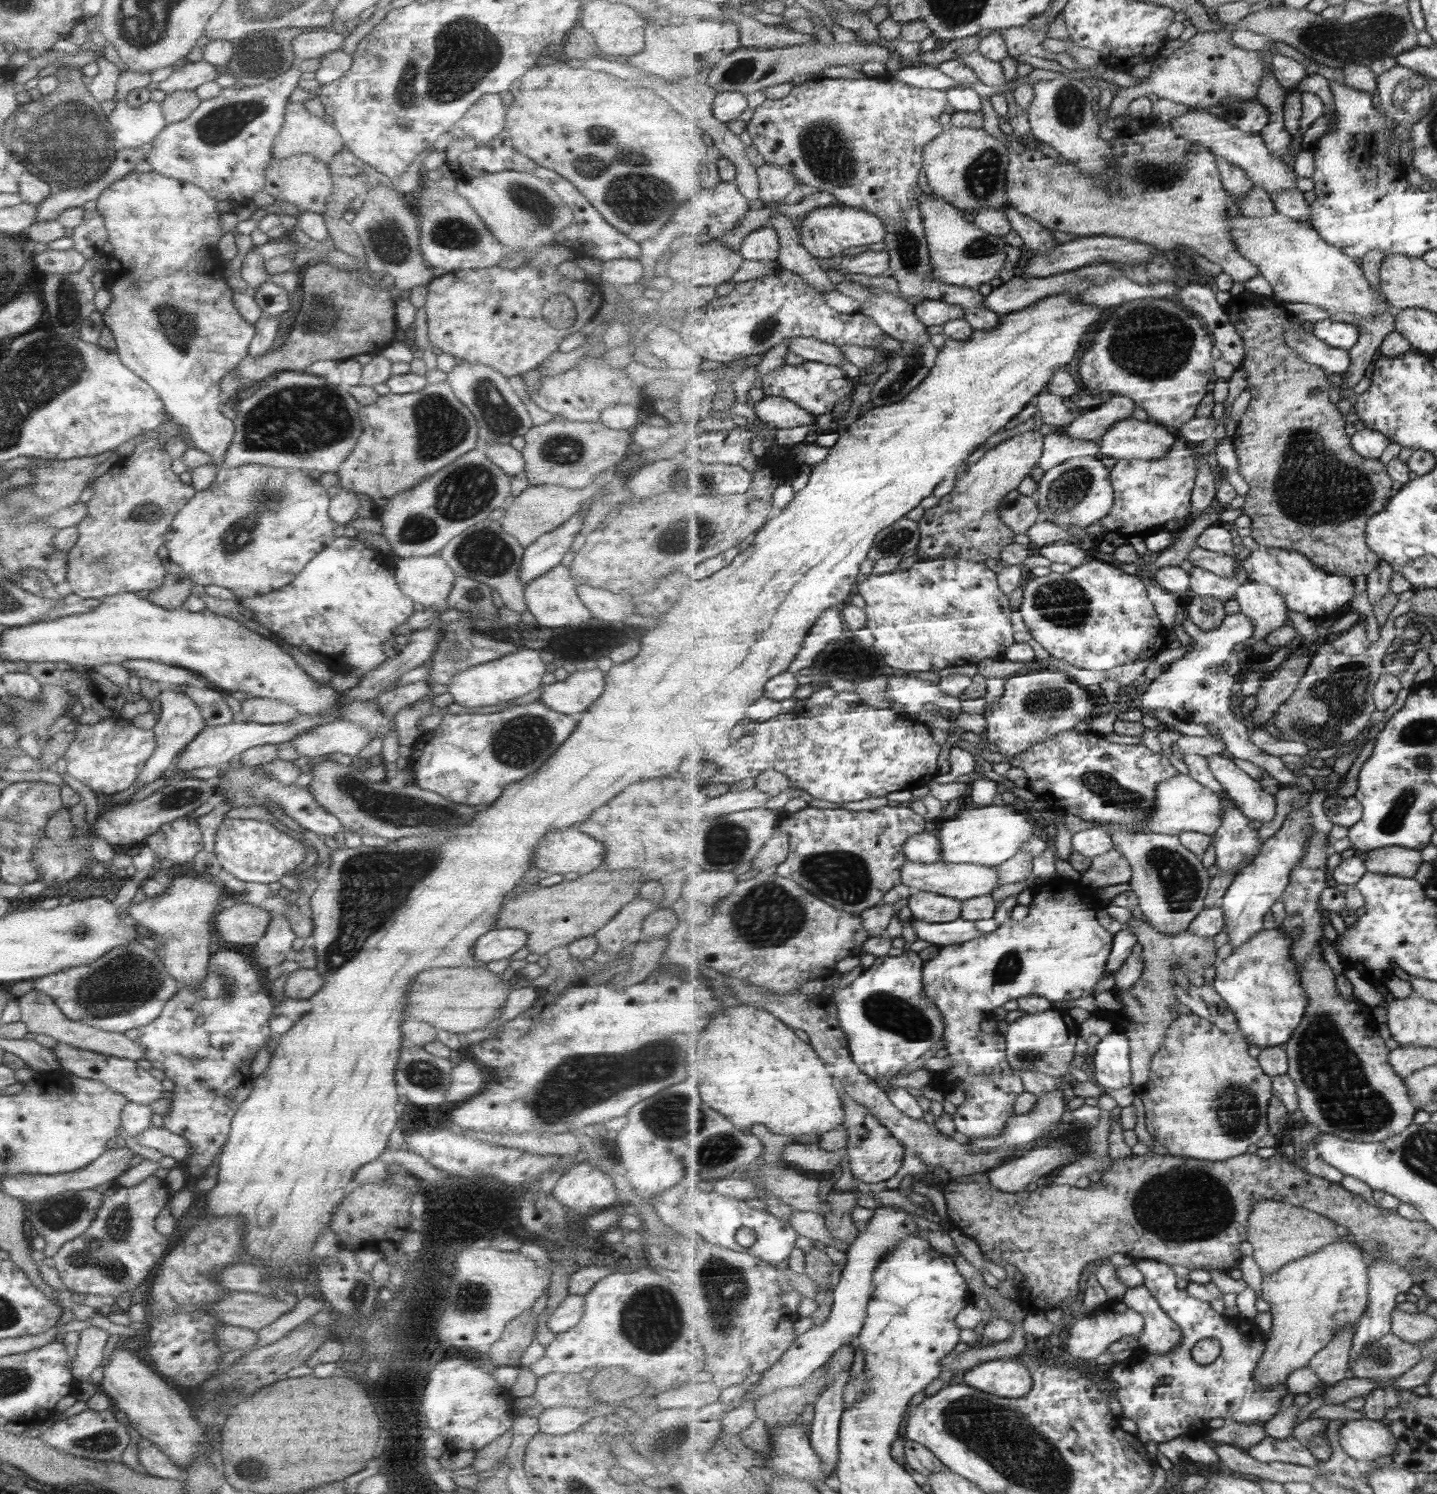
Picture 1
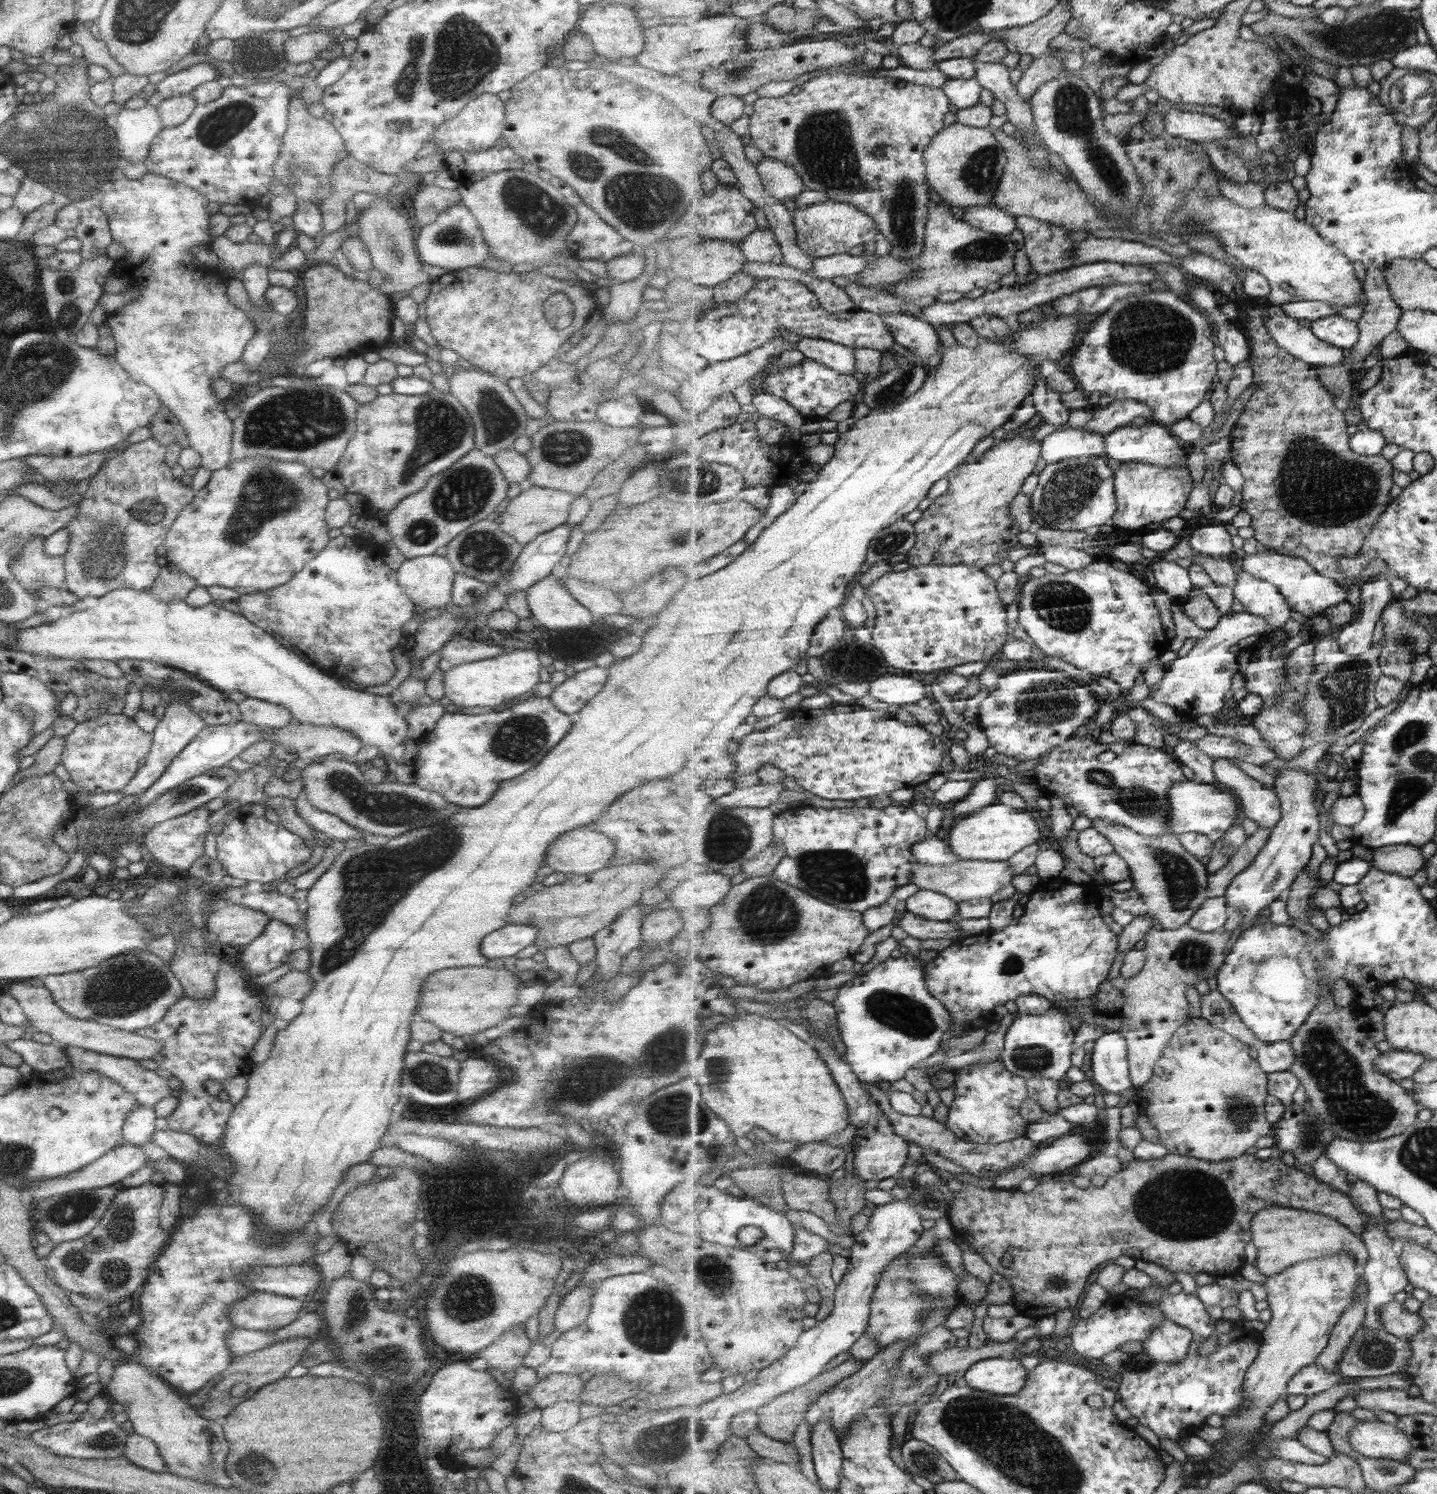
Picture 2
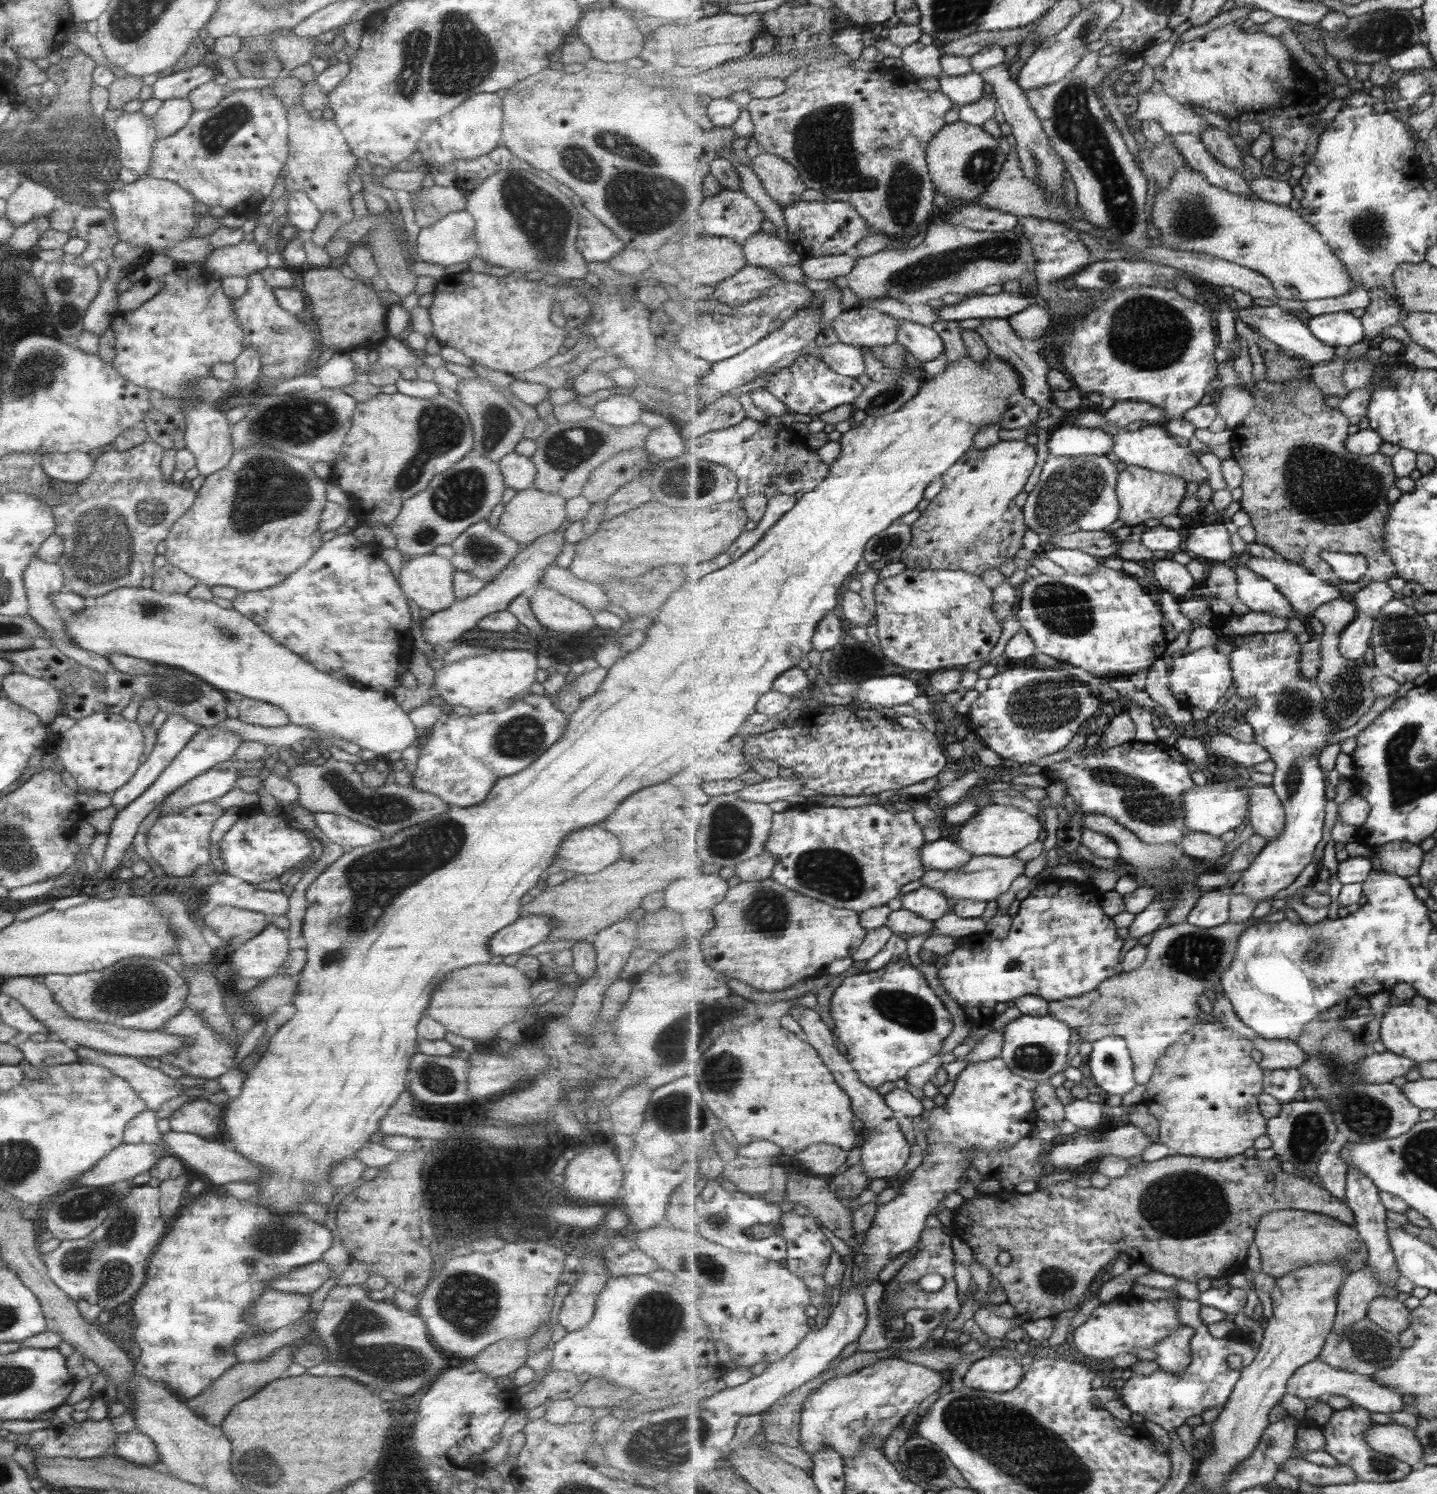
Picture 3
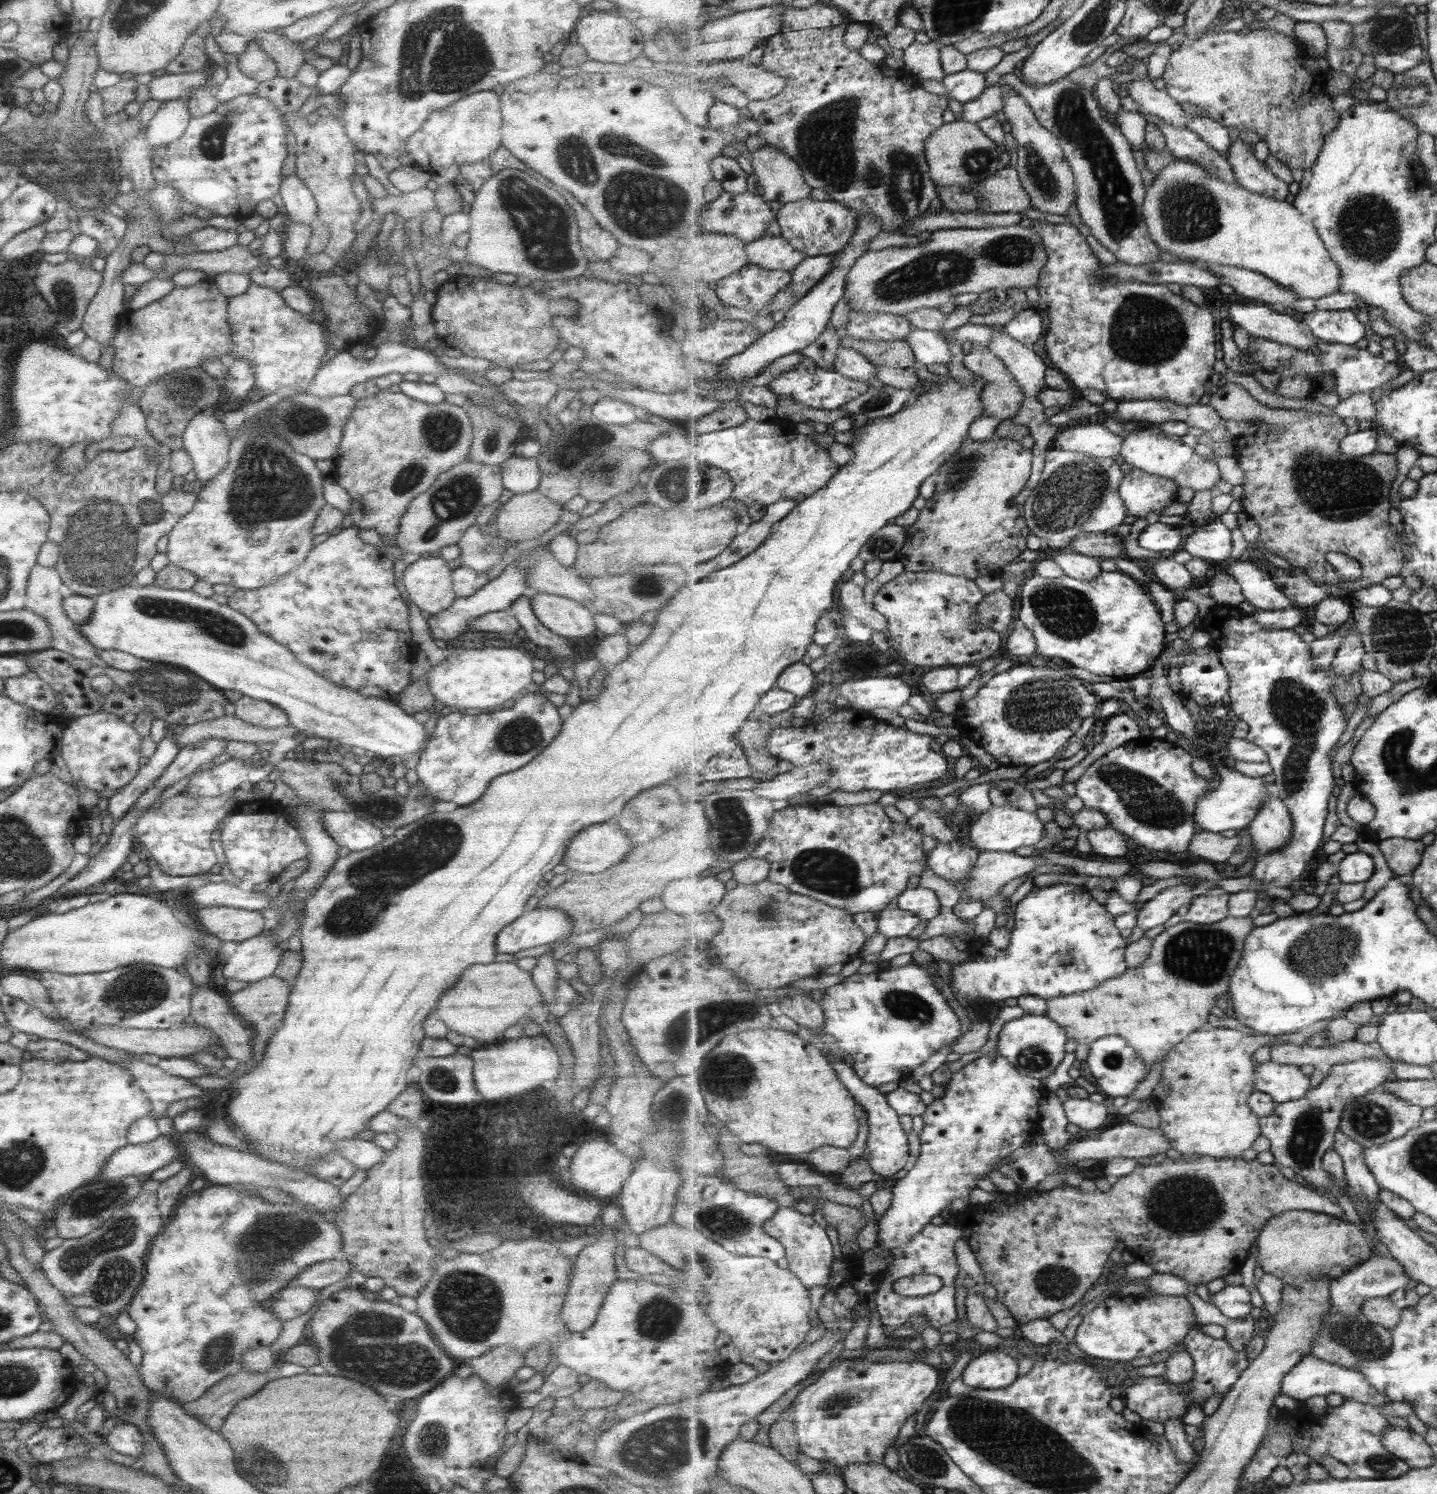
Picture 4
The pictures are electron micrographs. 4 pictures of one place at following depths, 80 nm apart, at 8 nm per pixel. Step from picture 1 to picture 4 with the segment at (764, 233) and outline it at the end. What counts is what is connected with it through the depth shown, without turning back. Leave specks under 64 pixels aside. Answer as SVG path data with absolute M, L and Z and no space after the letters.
M766 234L763 238L747 243L750 262L769 270L791 271L808 256L795 250L781 234L778 237Z

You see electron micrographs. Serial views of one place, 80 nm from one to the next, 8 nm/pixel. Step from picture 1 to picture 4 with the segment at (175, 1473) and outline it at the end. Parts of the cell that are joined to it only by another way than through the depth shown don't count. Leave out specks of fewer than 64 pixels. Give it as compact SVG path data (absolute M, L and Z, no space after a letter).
M122 1422L114 1425L108 1432L105 1442L117 1454L131 1456L135 1460L141 1458L143 1442L139 1429L134 1424Z

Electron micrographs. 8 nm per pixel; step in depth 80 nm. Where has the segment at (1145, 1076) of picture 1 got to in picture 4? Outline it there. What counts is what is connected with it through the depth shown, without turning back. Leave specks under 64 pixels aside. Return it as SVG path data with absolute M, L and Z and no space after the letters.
M1229 916L1213 924L1182 920L1154 938L1152 954L1141 967L1130 969L1125 975L1101 983L1093 990L1048 998L1046 1015L1066 1028L1067 1036L1079 1046L1093 1044L1104 1036L1125 1037L1145 1059L1149 1070L1157 1060L1209 1022L1217 998L1229 998L1229 983L1239 961L1244 958L1246 940L1254 930L1255 922L1250 917Z

